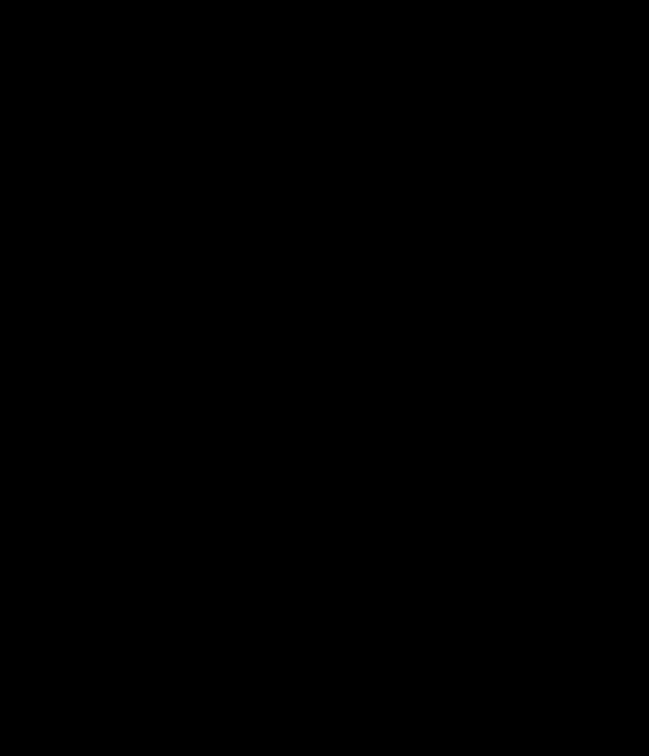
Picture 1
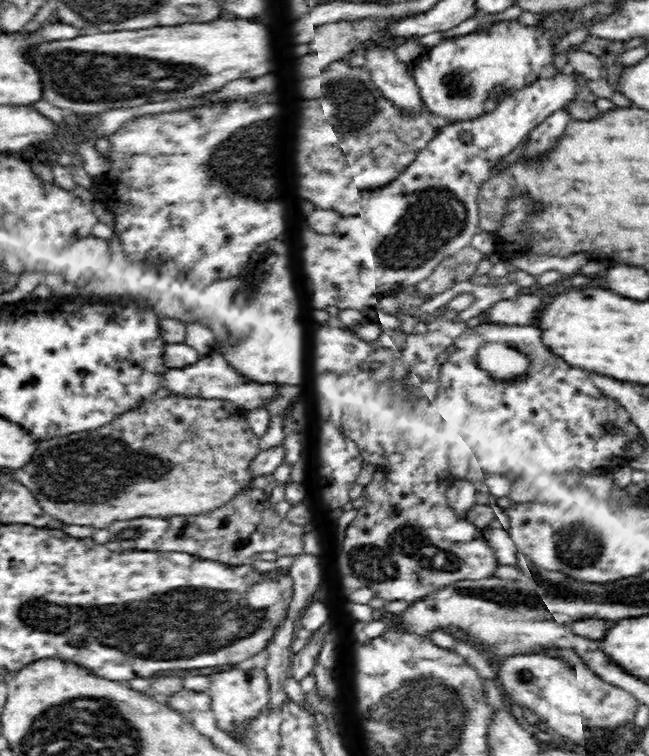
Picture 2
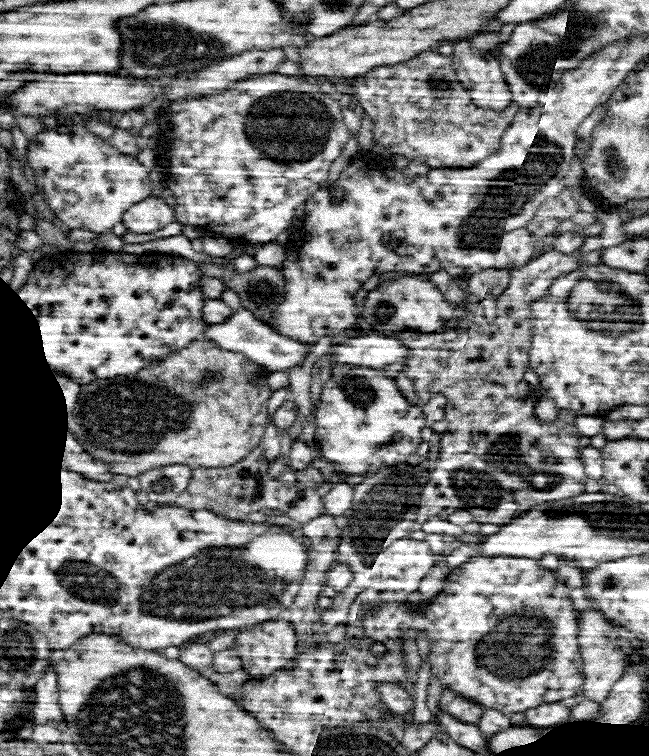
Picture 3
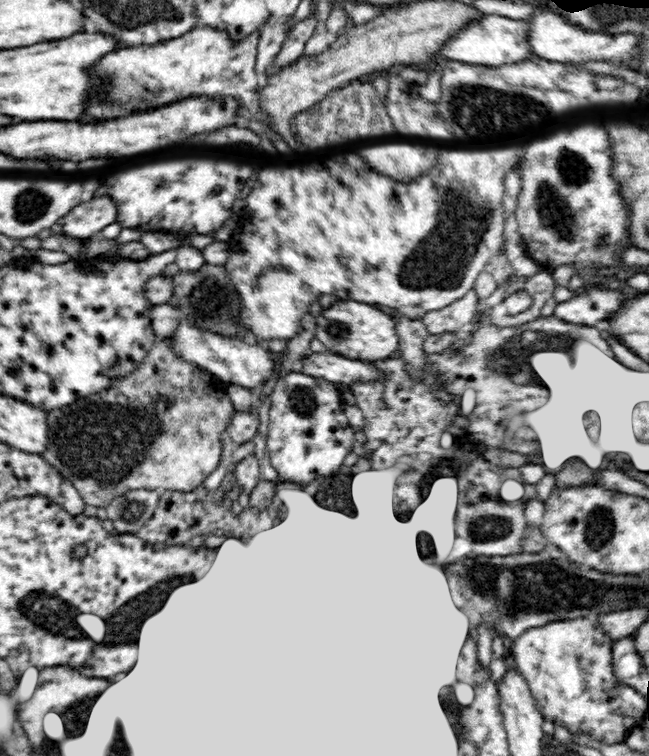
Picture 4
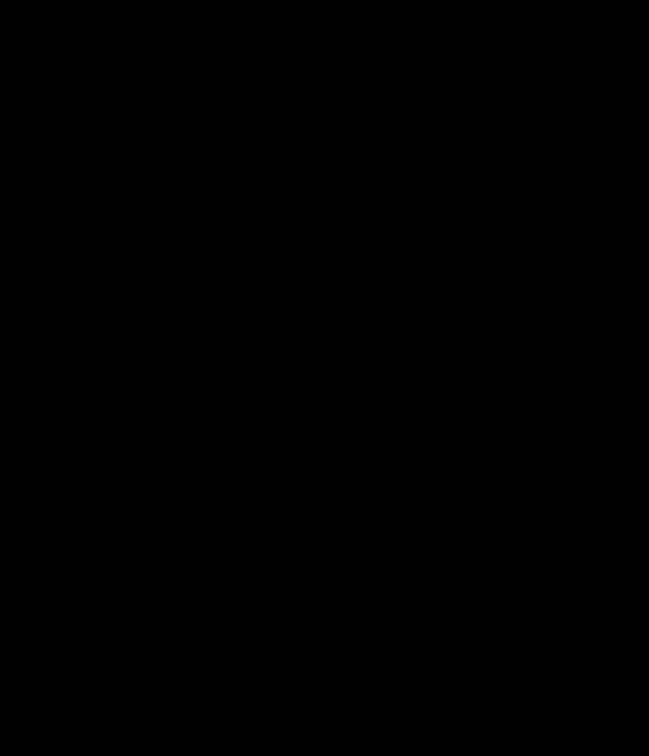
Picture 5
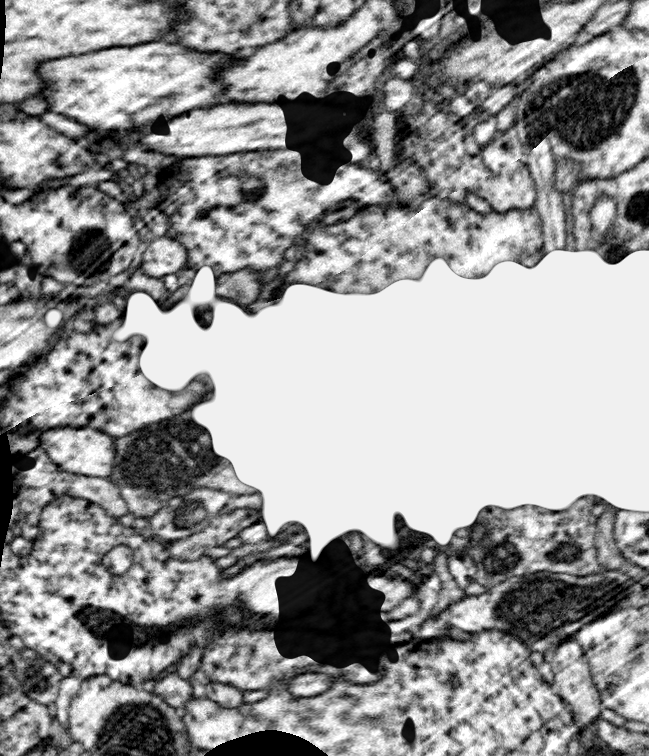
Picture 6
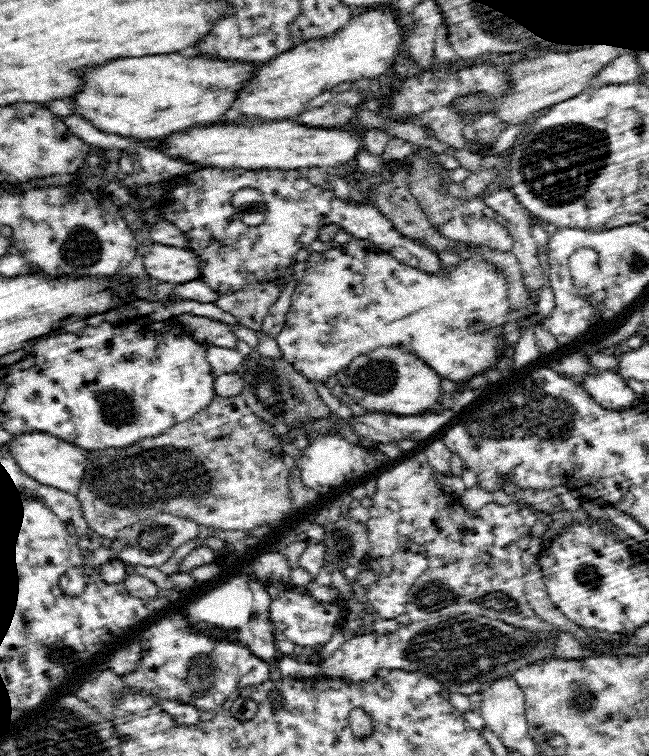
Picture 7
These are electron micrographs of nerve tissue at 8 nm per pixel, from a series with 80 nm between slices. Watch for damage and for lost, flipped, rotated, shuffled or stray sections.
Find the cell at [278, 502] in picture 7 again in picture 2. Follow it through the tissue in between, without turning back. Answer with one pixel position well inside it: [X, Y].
[177, 457]

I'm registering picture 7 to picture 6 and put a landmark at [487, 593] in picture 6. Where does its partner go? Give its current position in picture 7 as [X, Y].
[408, 625]

